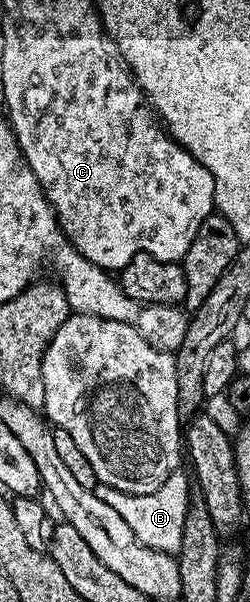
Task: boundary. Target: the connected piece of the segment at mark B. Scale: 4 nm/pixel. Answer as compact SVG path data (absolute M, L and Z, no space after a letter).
M181 470L173 472L171 478L167 478L167 482L163 482L163 486L159 486L159 490L155 490L155 494L131 495L102 483L98 483L93 491L97 498L107 502L123 518L124 522L131 526L138 538L147 547L177 554L181 551L183 524L187 518L191 499L191 493L189 493L191 480L190 477L188 480L183 473L184 471Z

